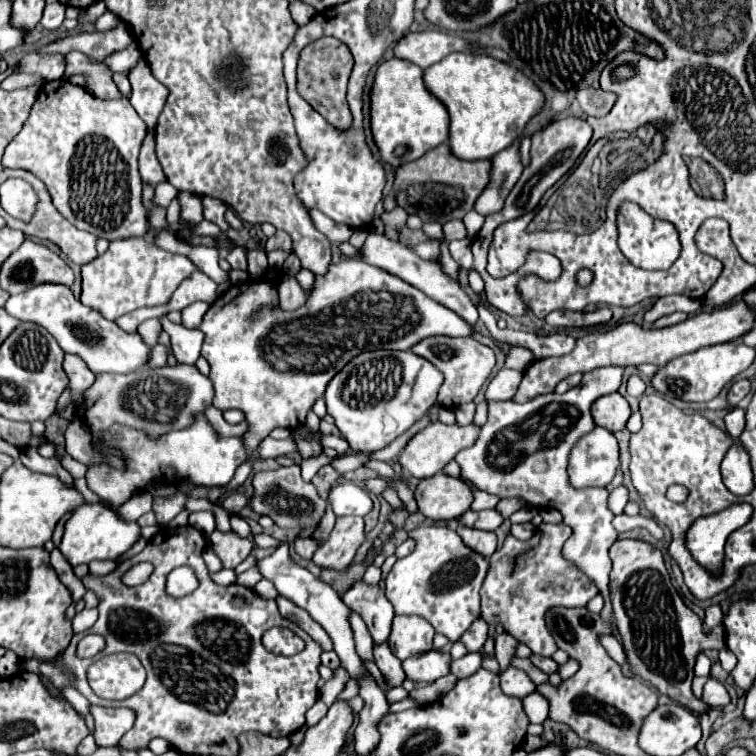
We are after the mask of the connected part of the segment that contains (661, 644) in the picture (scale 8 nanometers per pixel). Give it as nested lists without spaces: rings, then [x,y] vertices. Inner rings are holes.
[[[621,539],[613,543],[613,547],[609,549],[609,557],[613,561],[609,581],[611,603],[631,671],[651,683],[659,693],[671,697],[687,709],[695,713],[707,713],[711,707],[707,707],[691,691],[693,665],[697,653],[725,643],[723,625],[715,627],[711,635],[705,635],[701,631],[703,621],[685,605],[671,585],[663,555],[657,547],[637,539]],[[667,597],[671,597],[672,605],[667,605]],[[675,608],[676,613],[659,613],[659,609]]]

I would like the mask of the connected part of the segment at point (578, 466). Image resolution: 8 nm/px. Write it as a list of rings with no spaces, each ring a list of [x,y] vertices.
[[[595,427],[571,451],[569,477],[575,487],[599,485],[605,487],[613,481],[619,465],[619,445],[613,433]]]

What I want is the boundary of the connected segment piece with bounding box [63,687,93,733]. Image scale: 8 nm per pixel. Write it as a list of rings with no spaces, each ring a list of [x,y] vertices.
[[[65,687],[63,689],[63,697],[67,697],[67,701],[79,711],[79,713],[83,713],[83,717],[85,717],[85,723],[87,723],[87,727],[91,729],[91,733],[93,733],[93,721],[91,721],[91,715],[89,715],[89,709],[87,709],[87,701],[85,701],[85,697],[77,691],[77,689],[73,689],[73,687]]]

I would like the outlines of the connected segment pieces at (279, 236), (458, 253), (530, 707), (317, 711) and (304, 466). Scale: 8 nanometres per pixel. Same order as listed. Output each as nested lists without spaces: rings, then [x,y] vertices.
[[[277,231],[273,237],[267,239],[265,251],[275,251],[275,249],[287,249],[287,251],[291,251],[291,237],[285,231]]]
[[[469,239],[451,241],[451,243],[449,243],[449,251],[451,251],[451,255],[453,255],[453,259],[457,261],[459,267],[471,269],[471,265],[473,265],[473,255],[471,255],[471,241],[469,241]]]
[[[533,691],[531,695],[523,697],[523,707],[525,707],[525,713],[531,723],[543,723],[547,719],[549,701],[539,691]]]
[[[318,700],[307,712],[306,712],[306,725],[308,727],[316,725],[327,713],[328,707]]]
[[[322,452],[318,457],[303,460],[300,464],[301,476],[303,480],[310,482],[312,478],[320,471],[320,469],[323,466],[330,464],[331,461],[332,459],[326,456],[324,452]]]

